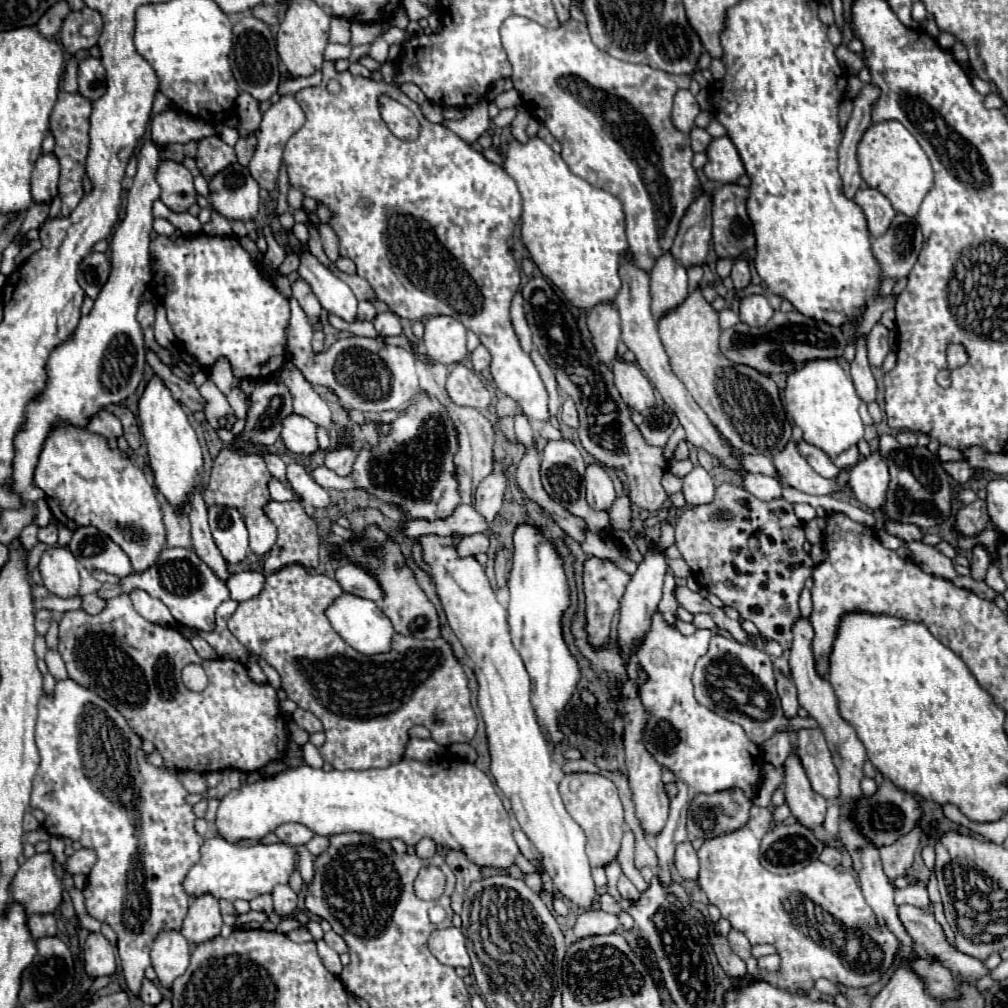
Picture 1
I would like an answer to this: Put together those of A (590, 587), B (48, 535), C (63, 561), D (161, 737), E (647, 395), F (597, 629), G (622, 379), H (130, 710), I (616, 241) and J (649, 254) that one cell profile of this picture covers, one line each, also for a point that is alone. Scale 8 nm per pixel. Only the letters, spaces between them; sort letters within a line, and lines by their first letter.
A F
B
C
D H
E G
I
J

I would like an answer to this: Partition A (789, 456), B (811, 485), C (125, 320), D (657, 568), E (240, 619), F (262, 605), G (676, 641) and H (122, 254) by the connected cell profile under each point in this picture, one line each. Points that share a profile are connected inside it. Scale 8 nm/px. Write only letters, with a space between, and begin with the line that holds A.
A B
C H
D
E F
G

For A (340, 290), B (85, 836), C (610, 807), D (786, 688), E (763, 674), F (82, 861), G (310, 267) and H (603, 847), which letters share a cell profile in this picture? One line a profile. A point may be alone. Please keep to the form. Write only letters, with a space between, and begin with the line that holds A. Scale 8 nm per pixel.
A G
B
C H
D
E
F

